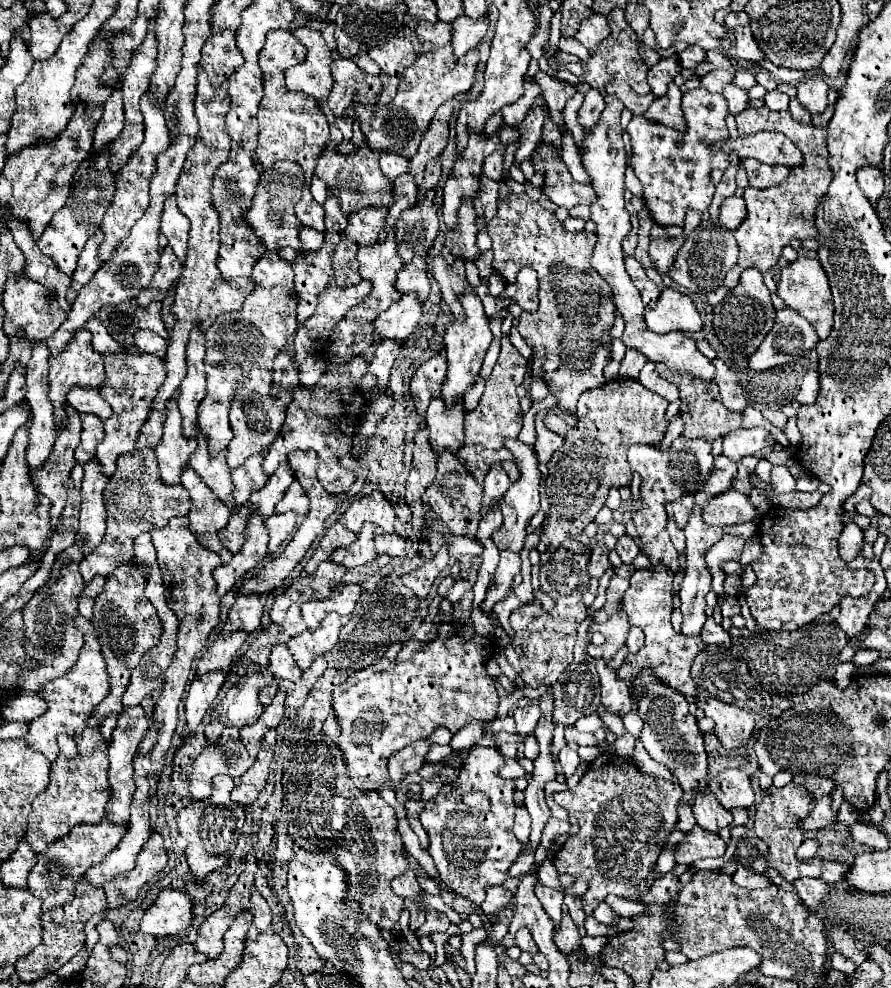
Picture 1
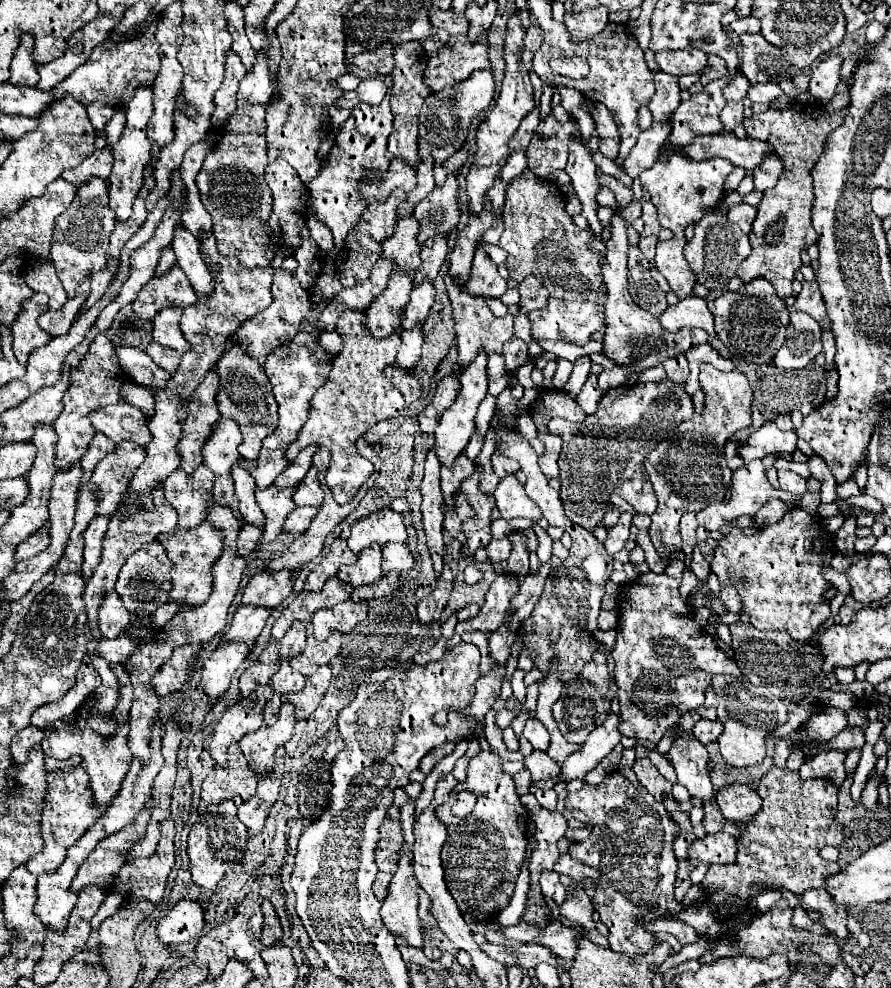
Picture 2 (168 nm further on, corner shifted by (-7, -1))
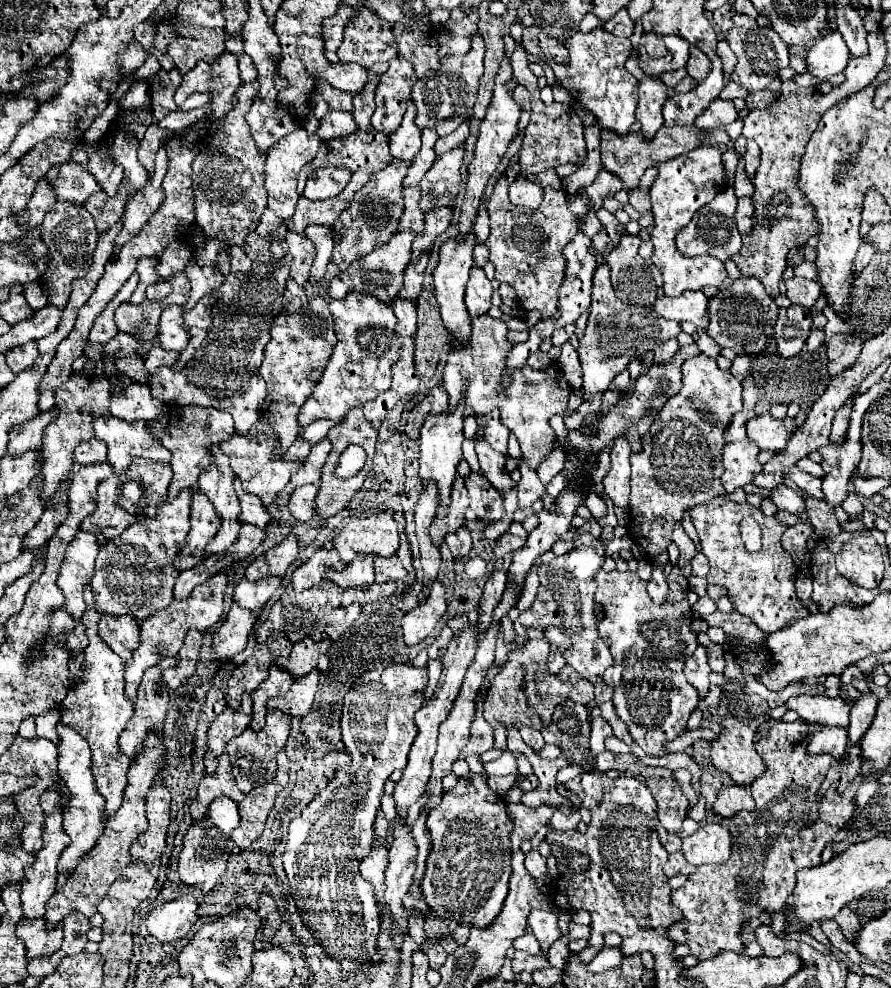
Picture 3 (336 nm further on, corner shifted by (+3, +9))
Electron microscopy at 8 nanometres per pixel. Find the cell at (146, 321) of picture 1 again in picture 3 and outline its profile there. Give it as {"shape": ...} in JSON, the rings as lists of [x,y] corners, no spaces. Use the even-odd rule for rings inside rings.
{"shape":[[[169,306],[163,310],[159,320],[159,344],[165,350],[185,350],[187,342],[191,338],[189,328],[183,322],[183,308],[181,306]]]}

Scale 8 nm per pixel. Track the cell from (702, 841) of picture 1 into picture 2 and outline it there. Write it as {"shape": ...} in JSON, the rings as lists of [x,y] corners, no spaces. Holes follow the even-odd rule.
{"shape":[[[715,832],[707,834],[705,838],[697,838],[689,848],[689,862],[693,866],[697,864],[733,864],[737,854],[737,840],[727,832]]]}

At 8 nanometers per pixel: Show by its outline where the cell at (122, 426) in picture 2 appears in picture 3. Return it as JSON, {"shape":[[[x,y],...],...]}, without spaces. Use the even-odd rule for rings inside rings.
{"shape":[[[115,416],[97,418],[93,422],[93,430],[95,438],[107,444],[107,462],[113,466],[115,474],[125,472],[133,458],[145,458],[161,464],[171,462],[171,452],[139,422],[125,422]]]}

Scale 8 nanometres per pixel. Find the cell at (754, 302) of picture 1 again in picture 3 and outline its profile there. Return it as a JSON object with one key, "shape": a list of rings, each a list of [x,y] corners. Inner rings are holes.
{"shape":[[[739,278],[709,300],[709,336],[719,342],[719,346],[733,348],[737,354],[757,356],[767,348],[767,340],[773,334],[779,308],[773,298],[765,294],[765,288],[757,278]]]}

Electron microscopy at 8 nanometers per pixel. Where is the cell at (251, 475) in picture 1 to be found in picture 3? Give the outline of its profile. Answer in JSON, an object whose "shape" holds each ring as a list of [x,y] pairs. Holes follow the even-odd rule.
{"shape":[[[313,298],[297,312],[281,312],[275,320],[275,326],[271,330],[271,342],[265,346],[265,358],[259,372],[267,382],[267,398],[263,402],[263,410],[269,410],[269,422],[279,436],[283,452],[299,436],[299,408],[309,398],[313,386],[321,378],[335,344],[337,338],[333,330],[333,314],[329,314],[329,304],[323,298]]]}

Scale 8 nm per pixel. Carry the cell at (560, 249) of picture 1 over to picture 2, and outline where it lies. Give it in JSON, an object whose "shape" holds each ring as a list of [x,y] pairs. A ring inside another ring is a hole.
{"shape":[[[525,170],[507,186],[503,208],[505,230],[499,246],[507,250],[505,266],[509,276],[520,283],[533,274],[549,290],[549,304],[545,310],[529,314],[531,336],[535,340],[567,340],[571,344],[591,342],[593,332],[605,324],[607,286],[601,278],[601,254],[591,252],[591,230],[579,230],[573,218],[565,212],[565,200],[553,182],[541,184],[535,174]]]}

